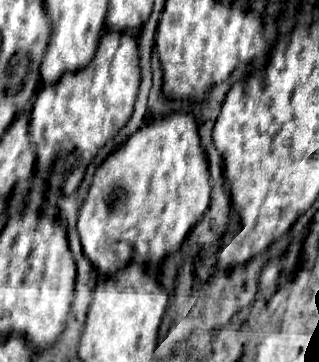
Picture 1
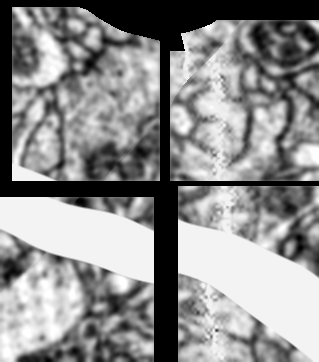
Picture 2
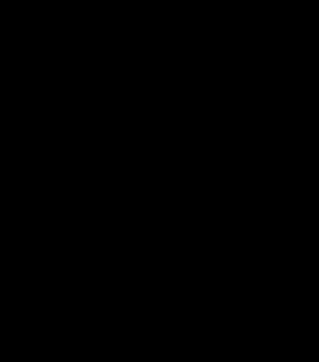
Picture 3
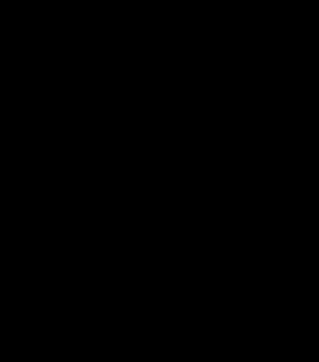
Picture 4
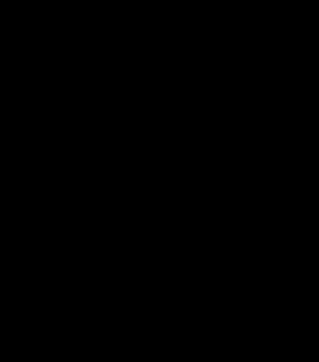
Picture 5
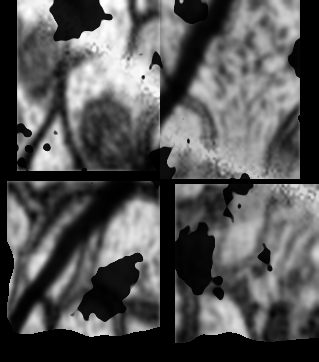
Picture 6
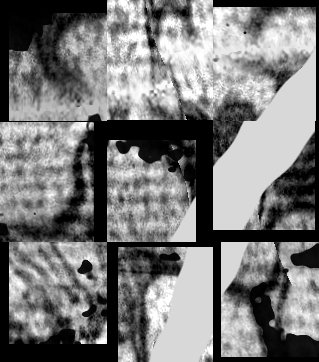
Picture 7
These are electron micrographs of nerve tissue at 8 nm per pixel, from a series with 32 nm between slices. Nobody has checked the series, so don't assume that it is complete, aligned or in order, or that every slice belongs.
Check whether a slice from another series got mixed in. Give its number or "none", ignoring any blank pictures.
2

